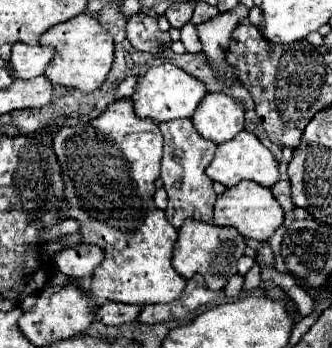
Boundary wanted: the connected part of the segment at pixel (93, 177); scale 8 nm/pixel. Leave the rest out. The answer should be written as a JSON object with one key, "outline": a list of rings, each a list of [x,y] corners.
{"outline":[[[117,99],[103,115],[89,121],[89,127],[59,129],[53,149],[65,175],[69,201],[63,217],[79,219],[83,243],[101,245],[105,251],[105,261],[93,273],[91,295],[135,305],[179,299],[187,285],[187,279],[171,265],[179,233],[153,201],[163,153],[163,135],[157,123],[139,119],[131,99]]]}

